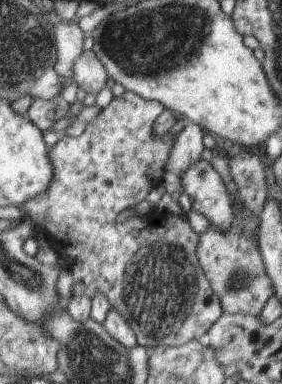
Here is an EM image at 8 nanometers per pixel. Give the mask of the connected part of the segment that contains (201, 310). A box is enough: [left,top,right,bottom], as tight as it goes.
[21,91,222,348]

